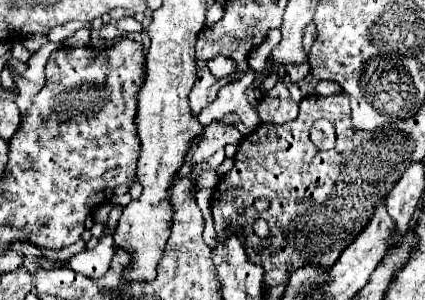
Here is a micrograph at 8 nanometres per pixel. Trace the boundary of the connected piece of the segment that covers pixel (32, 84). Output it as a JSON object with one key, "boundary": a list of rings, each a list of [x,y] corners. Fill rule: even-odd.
{"boundary":[[[48,42],[44,44],[36,54],[30,56],[28,60],[28,70],[26,72],[20,72],[16,80],[16,86],[18,86],[18,98],[16,98],[16,104],[20,106],[20,112],[28,112],[28,108],[32,106],[32,98],[40,92],[40,88],[44,86],[44,66],[46,66],[46,60],[48,56],[58,50],[62,46],[62,42]]]}

